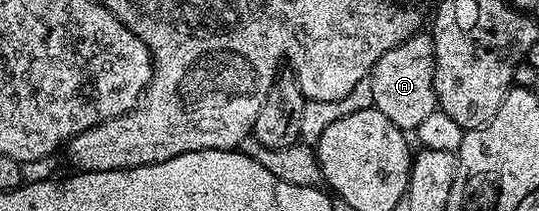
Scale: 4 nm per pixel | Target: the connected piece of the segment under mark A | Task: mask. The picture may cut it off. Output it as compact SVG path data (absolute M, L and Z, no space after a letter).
M419 30L414 35L400 42L400 46L392 46L388 54L384 54L374 63L374 71L368 77L370 87L370 99L373 107L403 130L416 130L428 114L432 114L438 108L438 99L436 98L436 86L434 85L434 38L429 31Z

